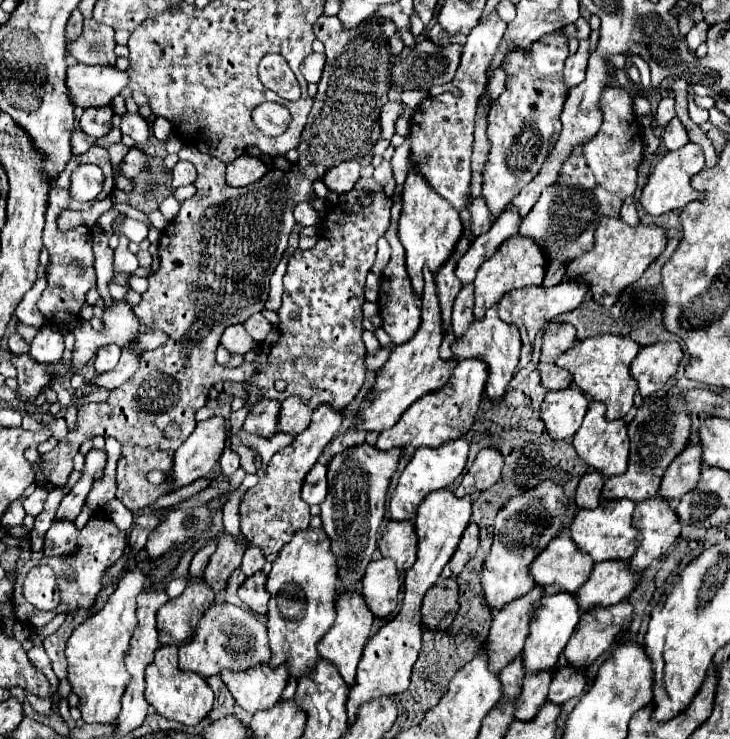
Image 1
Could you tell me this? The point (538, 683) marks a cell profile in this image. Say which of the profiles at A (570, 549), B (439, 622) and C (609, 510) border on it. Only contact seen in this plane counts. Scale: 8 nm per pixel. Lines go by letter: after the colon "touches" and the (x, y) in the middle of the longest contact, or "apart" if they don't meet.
A: apart
B: apart
C: apart

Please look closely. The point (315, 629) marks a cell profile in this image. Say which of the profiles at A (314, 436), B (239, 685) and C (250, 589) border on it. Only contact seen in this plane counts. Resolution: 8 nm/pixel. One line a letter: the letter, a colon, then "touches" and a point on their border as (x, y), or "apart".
A: touches (291, 538)
B: touches (279, 666)
C: touches (269, 597)

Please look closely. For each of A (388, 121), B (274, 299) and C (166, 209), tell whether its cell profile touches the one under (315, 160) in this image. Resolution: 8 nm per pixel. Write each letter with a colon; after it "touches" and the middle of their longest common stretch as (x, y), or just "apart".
A: touches (379, 120)
B: touches (269, 280)
C: touches (177, 213)

